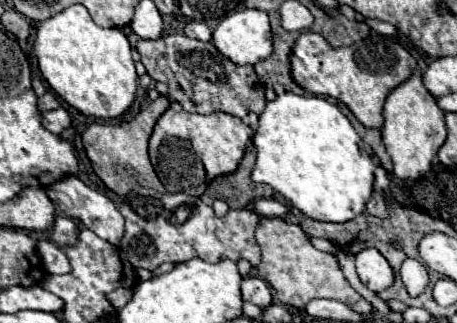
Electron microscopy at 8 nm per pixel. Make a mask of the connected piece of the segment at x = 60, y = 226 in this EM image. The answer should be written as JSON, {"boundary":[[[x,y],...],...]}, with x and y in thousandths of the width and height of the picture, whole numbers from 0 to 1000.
{"boundary":[[[127,669],[123,675],[118,706],[114,706],[114,743],[127,762],[166,762],[171,755],[171,724],[175,724],[175,706],[158,675],[149,675],[149,669]]]}

